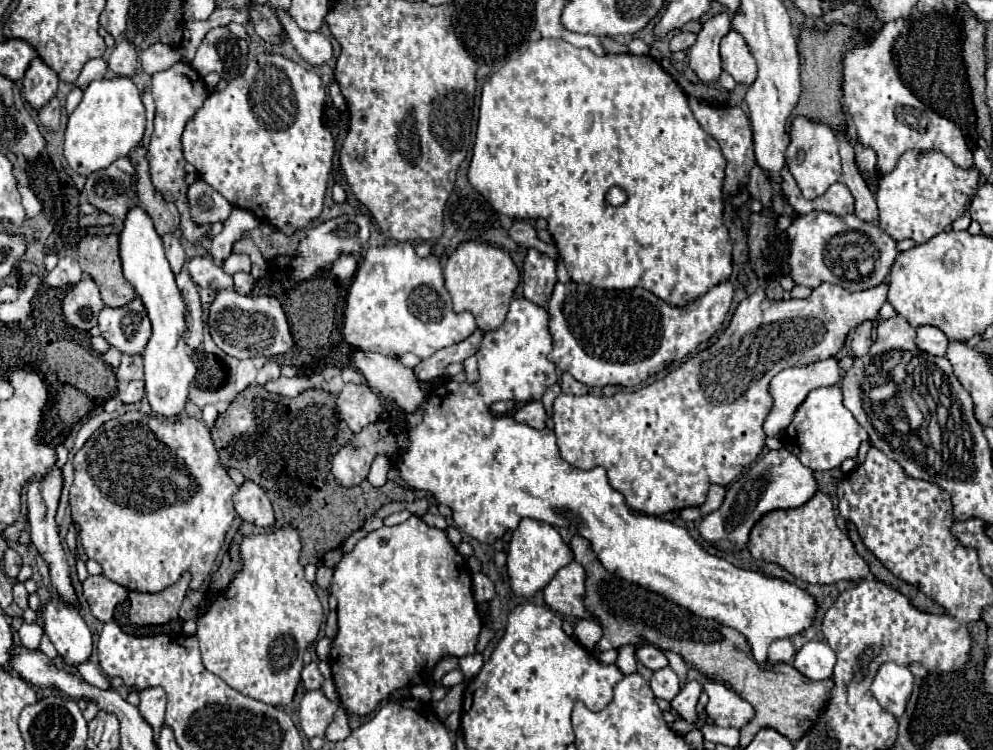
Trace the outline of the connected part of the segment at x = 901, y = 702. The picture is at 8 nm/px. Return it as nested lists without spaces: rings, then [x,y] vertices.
[[[887,662],[879,668],[871,690],[881,708],[899,720],[913,692],[913,674],[907,666]]]

